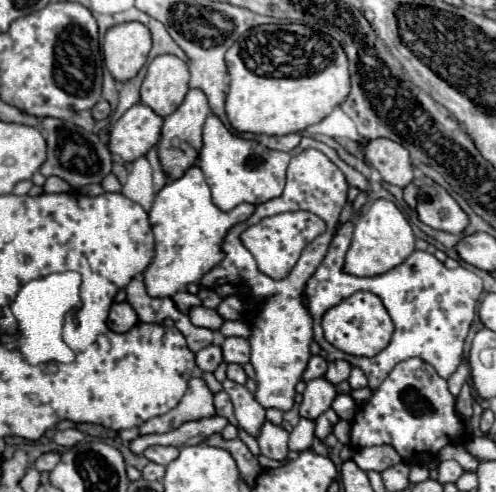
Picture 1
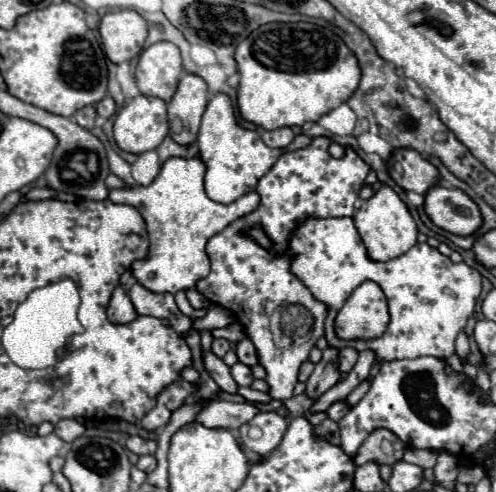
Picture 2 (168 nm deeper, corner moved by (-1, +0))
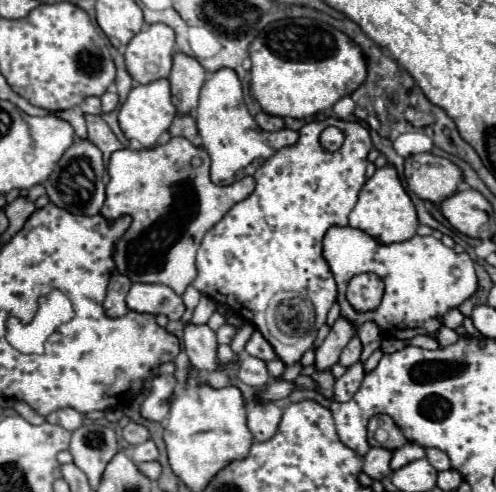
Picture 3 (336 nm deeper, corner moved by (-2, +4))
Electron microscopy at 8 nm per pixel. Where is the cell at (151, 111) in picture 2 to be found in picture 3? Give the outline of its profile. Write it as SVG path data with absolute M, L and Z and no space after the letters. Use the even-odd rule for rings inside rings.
M160 78L150 84L138 84L130 90L126 102L120 106L118 122L128 140L138 140L144 148L150 148L152 144L156 144L160 134L168 130L176 112L178 110L172 104L172 94L170 94L170 82L166 78Z

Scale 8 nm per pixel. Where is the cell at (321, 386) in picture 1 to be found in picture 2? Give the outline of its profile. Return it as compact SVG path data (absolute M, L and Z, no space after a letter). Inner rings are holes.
M325 348L321 362L315 366L313 374L307 380L307 396L311 400L317 400L321 394L325 394L331 386L335 386L341 378L337 370L337 350L335 348Z

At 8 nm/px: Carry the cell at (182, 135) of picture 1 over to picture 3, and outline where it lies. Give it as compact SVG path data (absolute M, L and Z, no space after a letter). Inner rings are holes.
M176 52L168 80L172 86L172 102L176 104L178 112L192 112L196 108L200 88L206 80L206 70L194 56Z

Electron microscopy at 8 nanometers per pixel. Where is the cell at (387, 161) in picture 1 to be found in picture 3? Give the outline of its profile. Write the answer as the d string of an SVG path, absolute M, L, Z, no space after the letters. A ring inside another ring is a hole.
M416 154L414 160L420 162L420 168L414 170L408 178L408 188L420 200L440 204L460 190L460 184L464 182L462 170L448 158L434 154Z

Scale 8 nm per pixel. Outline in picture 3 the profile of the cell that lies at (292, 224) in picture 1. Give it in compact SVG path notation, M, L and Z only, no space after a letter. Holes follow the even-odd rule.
M334 226L324 238L324 258L328 260L338 284L338 302L342 316L348 316L348 320L352 320L356 326L364 324L364 320L376 320L376 324L380 324L380 330L392 332L392 336L400 340L410 340L418 334L434 336L442 326L444 314L450 308L458 308L478 288L472 258L466 252L456 254L434 236L416 234L414 238L404 242L382 244L364 230ZM364 272L380 276L386 290L378 308L370 312L356 312L346 300L346 286L352 276Z

